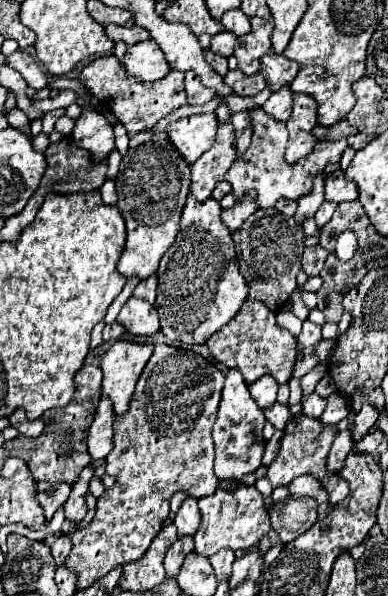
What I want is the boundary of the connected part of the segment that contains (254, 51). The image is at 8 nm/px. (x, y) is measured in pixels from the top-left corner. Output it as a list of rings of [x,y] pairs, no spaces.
[[[253,17],[251,19],[251,33],[237,39],[233,55],[237,57],[239,69],[245,75],[259,73],[261,57],[271,51],[271,31],[273,31],[273,21]]]

